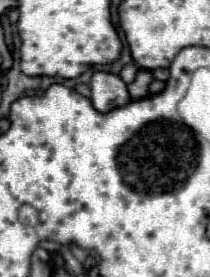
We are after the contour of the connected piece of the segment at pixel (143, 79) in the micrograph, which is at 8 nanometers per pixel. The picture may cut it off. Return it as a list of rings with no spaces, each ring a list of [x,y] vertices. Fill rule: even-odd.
[[[145,71],[145,73],[137,73],[137,79],[129,85],[131,101],[139,101],[139,99],[143,99],[143,97],[147,97],[147,95],[149,95],[147,87],[149,87],[151,79],[153,79],[153,75],[151,75],[149,71]]]

